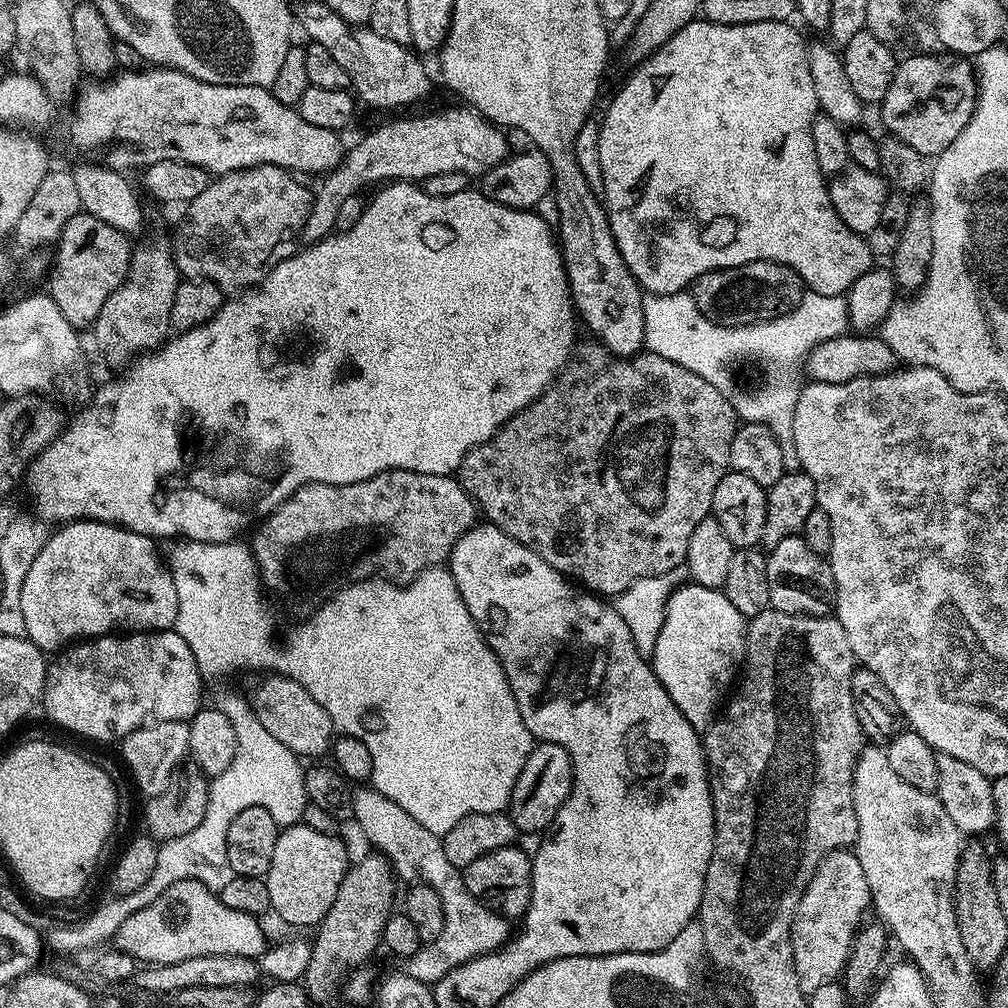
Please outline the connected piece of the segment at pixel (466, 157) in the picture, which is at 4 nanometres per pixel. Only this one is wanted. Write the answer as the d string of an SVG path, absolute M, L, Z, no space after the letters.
M459 106L460 108L444 108L441 112L428 112L425 116L408 116L412 114L404 114L401 120L390 120L386 124L380 124L373 132L368 132L360 141L357 142L353 148L349 147L344 153L344 158L340 164L333 168L331 172L323 177L324 180L320 184L320 189L315 189L312 197L312 205L308 211L308 217L304 223L304 229L299 234L299 239L305 245L317 244L319 240L325 240L327 236L333 235L336 232L336 219L338 218L338 209L342 206L342 202L346 202L346 198L357 195L367 184L379 185L381 182L423 182L426 178L430 178L434 174L450 174L451 172L464 172L470 178L479 178L484 173L489 172L494 166L498 166L498 162L502 162L510 154L510 147L508 148L508 140L506 137L505 129L495 125L492 121L487 120L485 116L481 116L479 112L467 107Z

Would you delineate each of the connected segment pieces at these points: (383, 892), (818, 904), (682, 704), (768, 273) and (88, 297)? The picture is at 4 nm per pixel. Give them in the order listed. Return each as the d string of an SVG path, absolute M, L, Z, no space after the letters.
M371 855L362 857L357 864L355 861L349 867L342 878L342 886L338 886L338 898L334 898L334 906L326 910L315 929L317 932L312 940L310 962L304 966L302 973L302 983L309 1001L328 1000L335 992L337 995L338 985L349 975L350 969L363 965L360 963L376 947L381 947L384 927L393 911L392 895L396 892L396 880L388 865L391 864L389 857Z
M852 850L832 852L824 857L820 867L812 875L812 881L806 886L792 919L792 953L796 959L798 982L805 994L811 994L824 983L835 981L843 973L856 933L865 919L864 911L869 911L871 903L870 886L867 885L861 863Z
M685 582L669 596L668 603L664 606L661 632L650 655L650 663L658 682L662 682L666 694L670 694L674 701L674 706L682 710L686 722L693 724L697 730L708 729L721 711L737 679L738 669L744 658L745 643L746 617L734 610L734 602L730 602L730 598L726 598L721 589Z
M755 260L742 266L710 270L694 281L690 291L698 310L702 310L702 314L716 324L757 324L759 320L773 320L784 316L800 301L806 289L800 276L794 270L790 270L790 266L782 266L769 260Z
M79 211L61 229L55 241L56 253L51 253L50 267L46 273L47 295L62 310L62 318L77 330L87 329L98 318L102 302L122 286L128 277L128 267L132 261L133 245L128 245L129 237L114 226L94 218L86 211Z

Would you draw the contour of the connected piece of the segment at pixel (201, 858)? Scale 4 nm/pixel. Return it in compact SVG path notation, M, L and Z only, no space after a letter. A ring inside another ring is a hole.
M255 714L250 718L247 726L232 725L236 743L234 762L230 762L230 766L222 774L211 777L206 814L202 814L202 822L198 822L198 826L194 826L194 830L190 830L190 834L182 834L182 838L165 840L159 845L158 866L154 866L154 874L150 874L150 882L146 882L146 886L134 890L134 894L113 895L112 900L102 901L89 916L84 916L81 920L74 921L73 924L57 923L46 932L47 947L49 944L56 952L84 952L87 948L96 947L99 949L104 946L99 946L99 944L104 944L107 940L109 943L115 937L118 926L122 926L122 922L126 922L126 918L130 918L130 914L150 906L150 902L154 902L154 898L158 898L158 894L162 894L162 890L174 886L174 882L197 880L212 892L220 893L222 886L226 886L226 882L230 882L233 877L230 862L226 860L226 830L230 830L232 819L238 814L242 814L242 810L246 810L250 806L262 806L262 810L266 810L274 818L274 822L281 826L291 826L303 821L304 808L309 802L308 796L304 792L305 769L300 768L301 761L296 753L291 752L286 746L282 746L282 742L278 742L278 738L274 738L274 734L270 734L270 730L266 730L266 726L262 726L262 722L258 722ZM252 732L264 732L264 740L260 740L260 736L252 736ZM248 752L260 752L260 784L256 784L256 776L252 776L252 768L256 768L256 756L248 756Z

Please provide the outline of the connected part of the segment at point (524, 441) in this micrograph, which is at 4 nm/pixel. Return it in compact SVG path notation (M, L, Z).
M600 342L591 343L577 343L568 363L552 381L552 385L533 404L526 405L521 412L514 414L514 418L507 420L485 444L479 444L466 454L458 469L458 479L476 501L477 509L483 515L484 512L488 515L485 516L487 523L496 525L510 534L510 538L522 542L522 546L534 550L534 554L554 566L554 570L571 578L587 591L604 598L615 598L640 578L654 578L684 564L686 546L690 546L690 534L694 534L698 522L710 515L714 490L718 490L718 482L722 482L730 470L730 442L734 442L738 417L732 409L731 399L726 392L724 396L720 384L706 382L706 378L686 370L686 366L678 366L678 362L670 362L670 358L662 358L647 350L640 350L637 356L623 360L612 353L611 347L605 347Z

